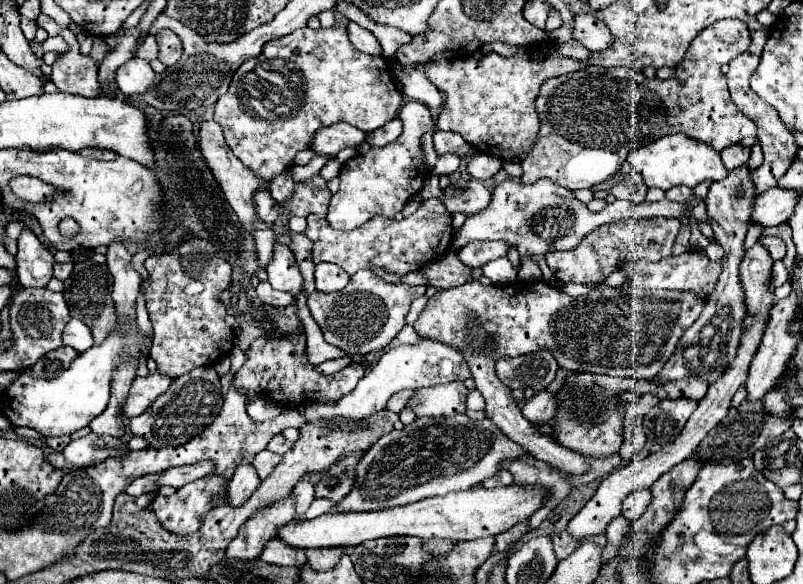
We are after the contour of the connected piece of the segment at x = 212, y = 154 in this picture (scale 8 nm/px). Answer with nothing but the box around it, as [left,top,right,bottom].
[199,121,259,237]

